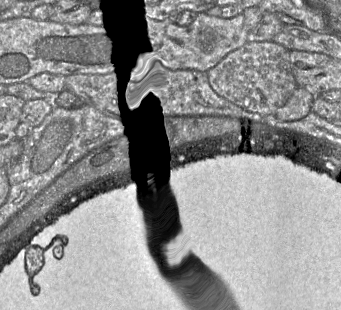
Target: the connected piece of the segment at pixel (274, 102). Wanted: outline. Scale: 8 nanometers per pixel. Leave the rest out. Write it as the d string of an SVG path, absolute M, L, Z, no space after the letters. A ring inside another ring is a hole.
M272 40L247 41L206 72L208 83L217 95L246 111L275 114L298 87L292 74L288 52L289 50Z

